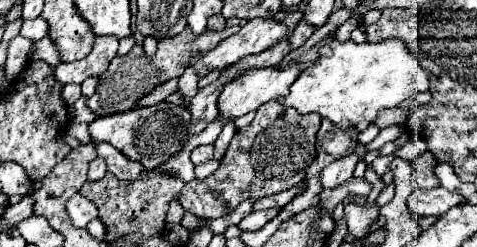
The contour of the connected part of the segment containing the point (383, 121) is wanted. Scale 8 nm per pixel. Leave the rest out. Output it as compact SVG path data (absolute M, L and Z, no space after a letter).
M394 107L394 109L382 109L382 113L378 113L378 121L376 125L382 129L382 127L388 127L388 125L400 125L400 123L406 123L408 115L410 115L410 109L400 109L400 107Z

